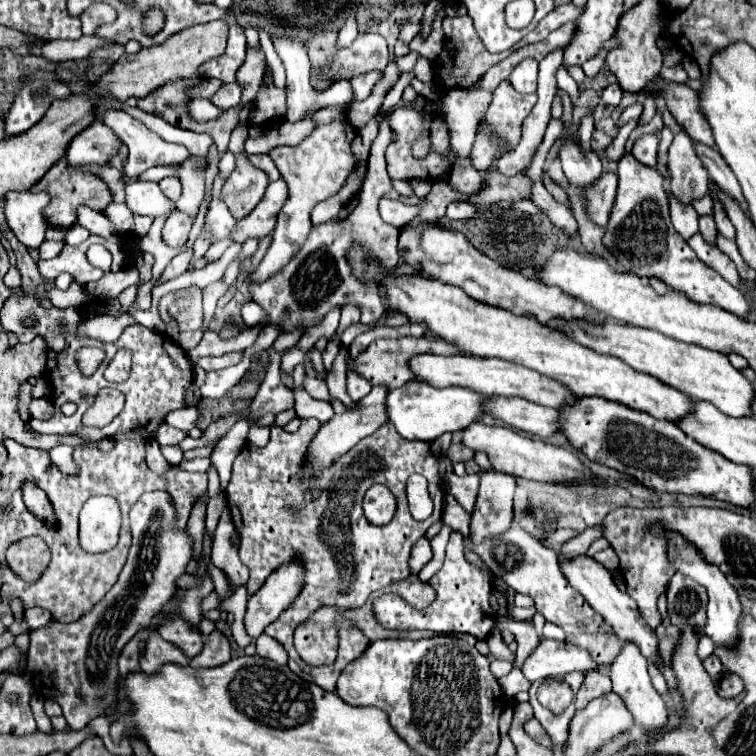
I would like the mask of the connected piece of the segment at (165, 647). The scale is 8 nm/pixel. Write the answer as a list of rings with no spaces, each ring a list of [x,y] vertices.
[[[157,632],[151,634],[147,648],[141,656],[141,670],[151,676],[157,674],[161,666],[165,664],[179,664],[179,666],[187,666],[189,660],[187,656],[183,656],[183,652],[179,652],[179,648],[175,648],[173,644],[167,644]]]

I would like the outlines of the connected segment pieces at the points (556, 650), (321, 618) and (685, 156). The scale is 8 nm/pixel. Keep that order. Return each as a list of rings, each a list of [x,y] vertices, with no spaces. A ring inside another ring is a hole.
[[[543,640],[531,658],[525,660],[521,670],[529,682],[563,676],[569,672],[607,672],[591,658],[587,650],[559,640]]]
[[[321,608],[295,630],[295,648],[305,664],[333,664],[339,650],[337,608]]]
[[[681,130],[673,144],[669,146],[669,172],[671,172],[671,192],[691,204],[691,200],[701,198],[707,194],[709,172],[695,154],[693,140],[685,130]]]

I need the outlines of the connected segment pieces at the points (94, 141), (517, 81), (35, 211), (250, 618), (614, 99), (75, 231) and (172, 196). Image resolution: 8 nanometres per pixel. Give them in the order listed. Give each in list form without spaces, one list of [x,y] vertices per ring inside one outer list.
[[[95,120],[91,128],[85,128],[67,148],[69,166],[85,164],[107,164],[115,154],[119,154],[123,142],[121,138],[107,128],[101,120]]]
[[[523,60],[509,76],[511,86],[521,94],[531,94],[537,90],[537,62]]]
[[[7,192],[5,194],[5,216],[21,244],[29,250],[39,248],[45,242],[47,224],[43,220],[43,208],[49,204],[45,192]]]
[[[299,560],[285,564],[283,568],[275,570],[263,588],[255,592],[255,596],[247,602],[245,612],[245,632],[249,636],[259,636],[263,630],[277,620],[277,616],[295,600],[299,594],[299,584],[303,576],[303,566]]]
[[[611,84],[611,86],[607,86],[605,90],[603,90],[603,102],[607,102],[609,106],[619,106],[621,101],[621,88],[617,86],[617,84]]]
[[[73,226],[69,232],[67,232],[67,238],[65,238],[65,242],[67,244],[81,244],[85,238],[89,236],[89,232],[83,232],[83,228],[79,228],[79,226]]]
[[[165,178],[165,180],[159,182],[159,186],[161,186],[161,192],[171,202],[175,202],[179,198],[179,194],[181,194],[181,182],[179,182],[179,178]]]

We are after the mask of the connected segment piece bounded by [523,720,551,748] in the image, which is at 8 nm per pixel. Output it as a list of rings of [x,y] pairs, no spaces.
[[[527,720],[527,722],[523,724],[523,728],[525,728],[525,732],[527,732],[535,742],[539,742],[541,746],[551,748],[551,740],[549,740],[547,732],[543,732],[543,728],[541,728],[541,724],[539,724],[537,720]]]

